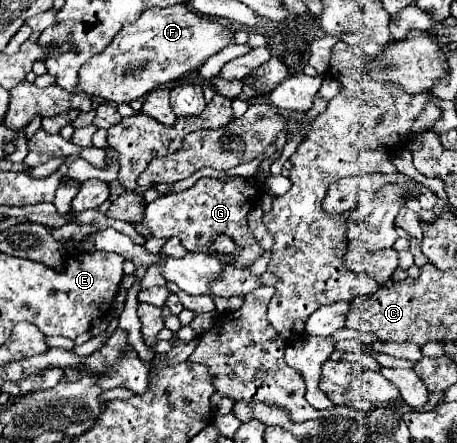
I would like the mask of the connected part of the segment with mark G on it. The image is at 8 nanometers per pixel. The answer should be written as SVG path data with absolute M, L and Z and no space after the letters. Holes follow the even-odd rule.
M236 176L228 182L220 182L216 178L202 178L190 190L166 194L146 204L142 224L152 232L154 238L176 236L182 242L182 246L190 252L216 254L218 260L224 264L234 264L236 268L244 268L244 266L248 268L258 256L264 254L264 248L256 244L246 224L246 216L256 206L256 202L260 202L260 192L244 177ZM220 234L234 240L236 252L232 256L224 256L212 248L214 236L220 236Z

